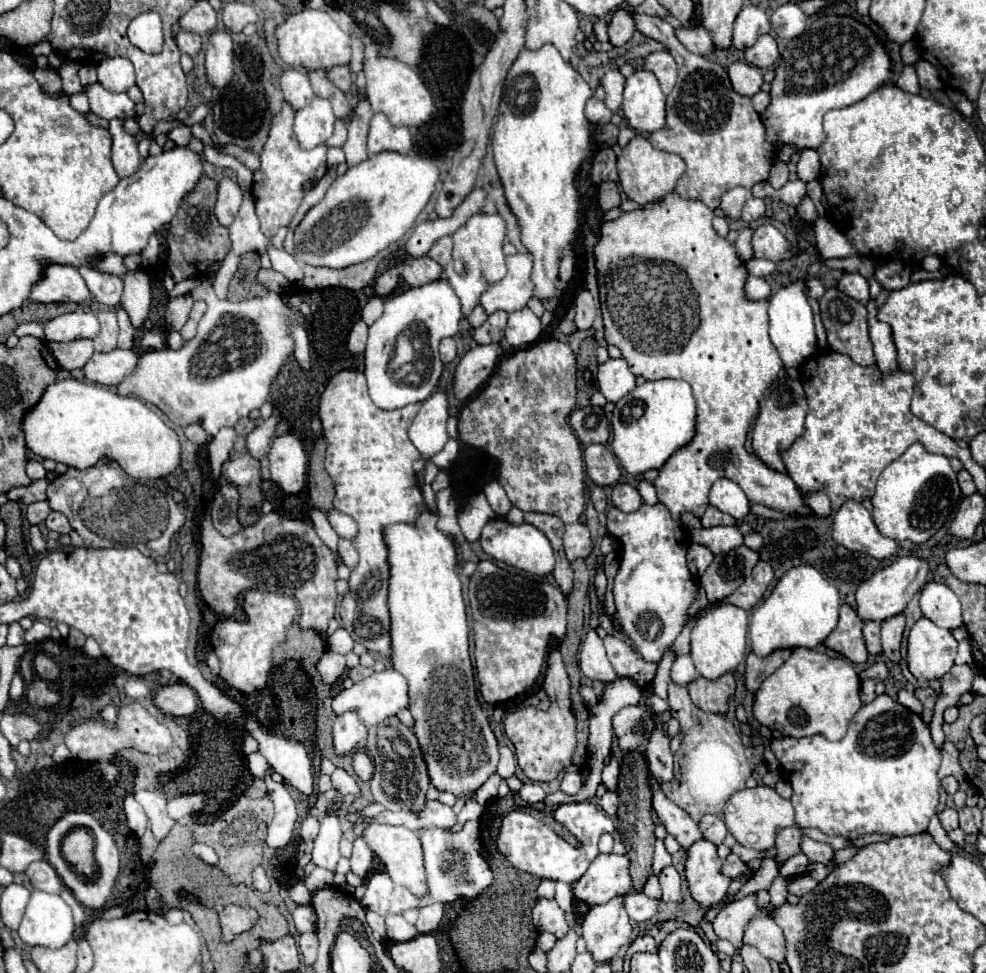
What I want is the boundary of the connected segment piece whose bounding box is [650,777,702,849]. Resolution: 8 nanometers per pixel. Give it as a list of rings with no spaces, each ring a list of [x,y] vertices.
[[[650,777],[650,787],[654,791],[654,797],[652,797],[652,805],[654,805],[654,811],[658,813],[662,825],[666,827],[666,831],[670,835],[676,837],[676,841],[688,849],[692,847],[696,841],[702,839],[702,833],[698,829],[698,823],[694,823],[690,819],[690,815],[680,809],[678,805],[674,805],[670,799],[666,799],[666,795],[660,791],[658,783]]]

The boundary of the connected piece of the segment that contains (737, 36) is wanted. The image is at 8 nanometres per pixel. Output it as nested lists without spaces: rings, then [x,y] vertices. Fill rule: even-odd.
[[[748,3],[736,17],[734,21],[734,47],[738,51],[744,51],[748,47],[752,47],[758,37],[770,33],[770,17],[766,15],[766,11],[762,11],[760,7]]]

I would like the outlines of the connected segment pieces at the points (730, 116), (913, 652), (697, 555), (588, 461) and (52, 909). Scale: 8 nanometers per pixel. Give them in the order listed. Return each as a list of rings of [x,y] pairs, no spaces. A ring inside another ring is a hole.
[[[632,13],[632,17],[636,23],[636,29],[642,35],[668,47],[670,55],[678,63],[678,71],[680,71],[678,83],[672,89],[672,93],[666,97],[666,125],[660,131],[650,133],[650,137],[648,137],[652,147],[656,147],[660,151],[676,153],[686,161],[686,173],[678,179],[678,189],[676,189],[678,195],[684,195],[686,199],[700,199],[704,205],[708,205],[714,211],[718,207],[724,191],[728,191],[732,187],[752,189],[756,183],[766,181],[770,167],[776,161],[776,147],[766,139],[764,123],[762,123],[760,115],[754,111],[752,101],[744,99],[742,95],[738,95],[732,89],[726,69],[710,59],[704,59],[702,55],[694,55],[694,53],[686,51],[686,47],[676,39],[672,25],[666,23],[664,19],[640,15],[640,13]]]
[[[922,617],[914,623],[908,637],[906,663],[918,681],[942,679],[954,665],[956,639],[948,629]]]
[[[690,545],[688,549],[688,567],[690,567],[690,573],[694,577],[700,577],[706,567],[712,563],[714,555],[706,549],[706,547],[700,547],[700,545]]]
[[[606,445],[584,447],[584,465],[586,475],[600,487],[616,485],[620,479],[620,469],[616,465],[614,453]]]
[[[32,891],[18,935],[26,945],[58,949],[72,939],[74,921],[70,907],[60,895]]]

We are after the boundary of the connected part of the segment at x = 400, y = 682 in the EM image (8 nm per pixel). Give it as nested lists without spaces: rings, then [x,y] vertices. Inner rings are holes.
[[[386,669],[382,673],[372,673],[370,677],[354,683],[350,689],[344,689],[342,693],[338,693],[332,701],[332,709],[336,715],[342,715],[346,711],[356,711],[360,721],[370,727],[376,723],[382,723],[386,717],[396,715],[400,709],[408,707],[408,685],[406,679],[392,669]]]

